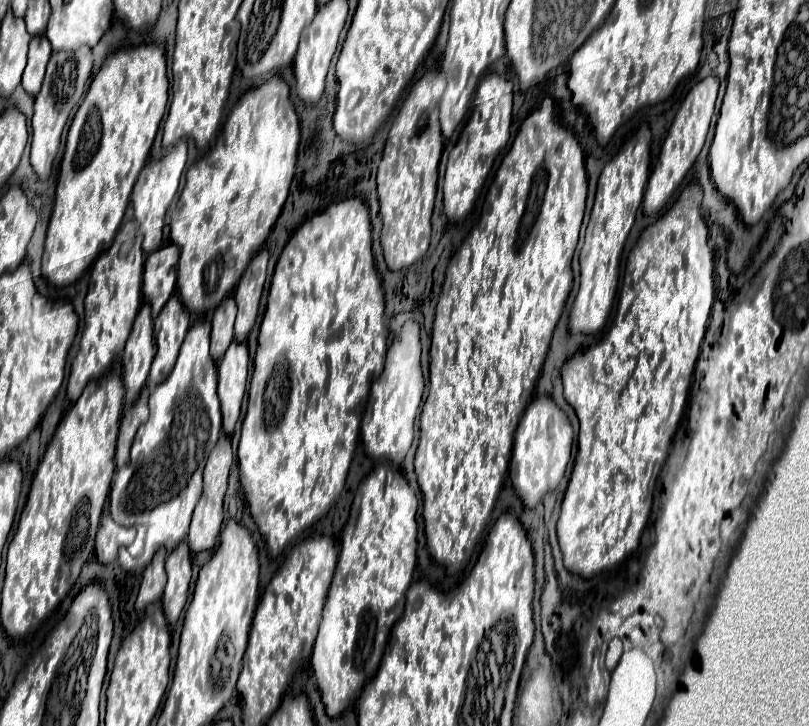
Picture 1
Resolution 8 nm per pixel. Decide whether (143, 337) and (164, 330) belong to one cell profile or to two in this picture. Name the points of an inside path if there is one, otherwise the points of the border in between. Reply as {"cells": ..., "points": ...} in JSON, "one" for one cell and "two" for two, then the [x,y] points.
{"cells":"two","points":[[147,385],[151,365],[153,364],[156,355],[153,319]]}

